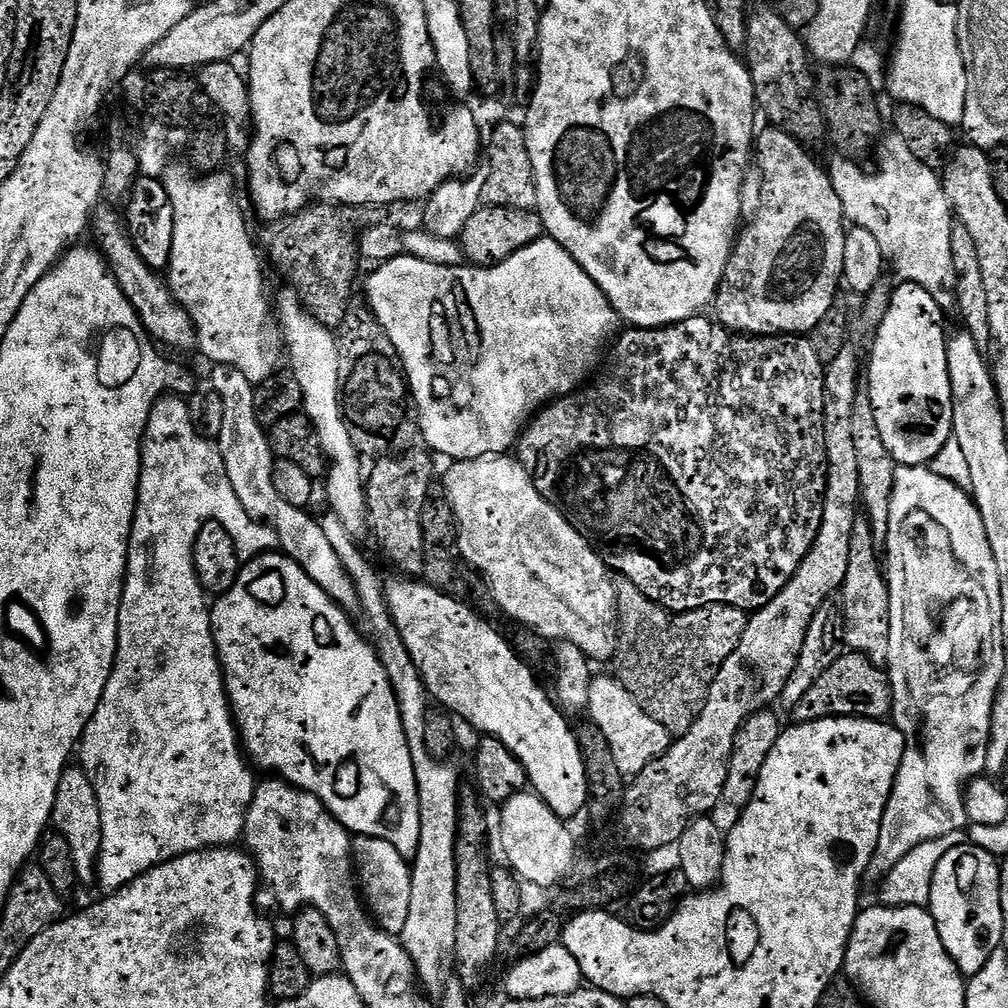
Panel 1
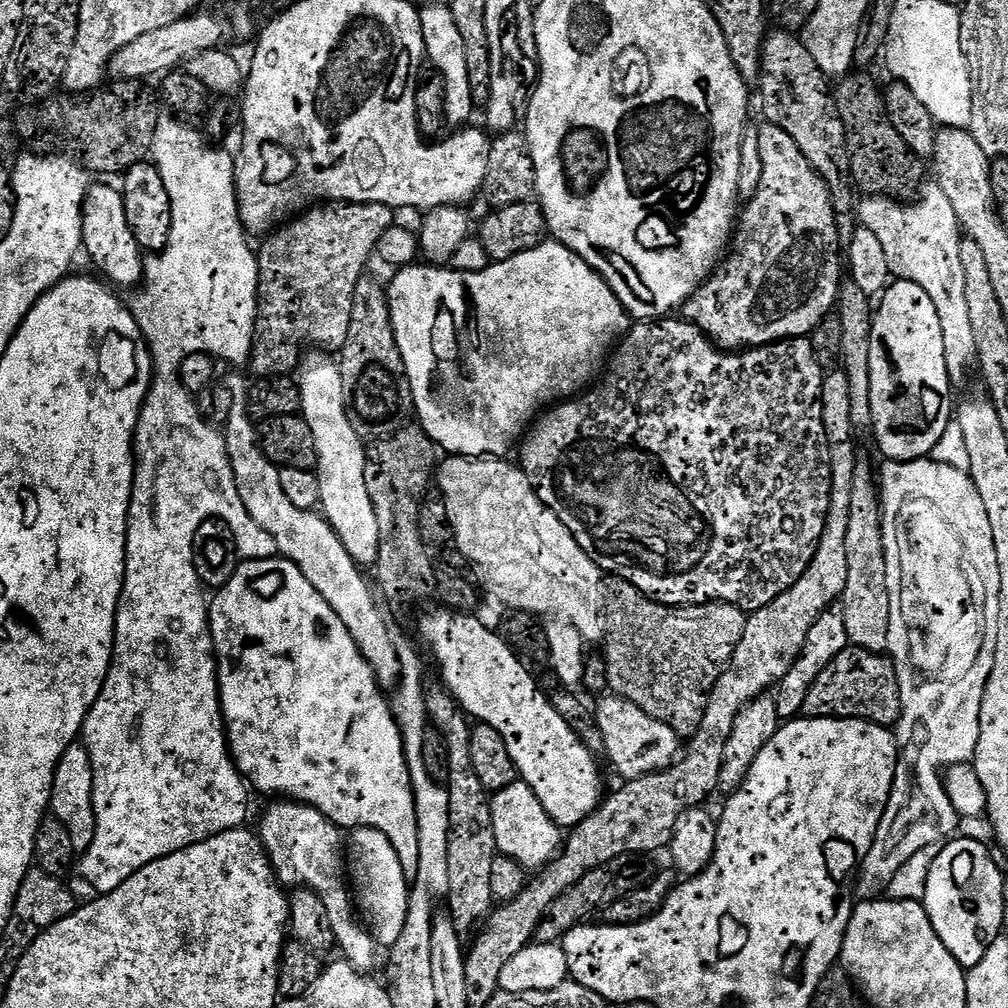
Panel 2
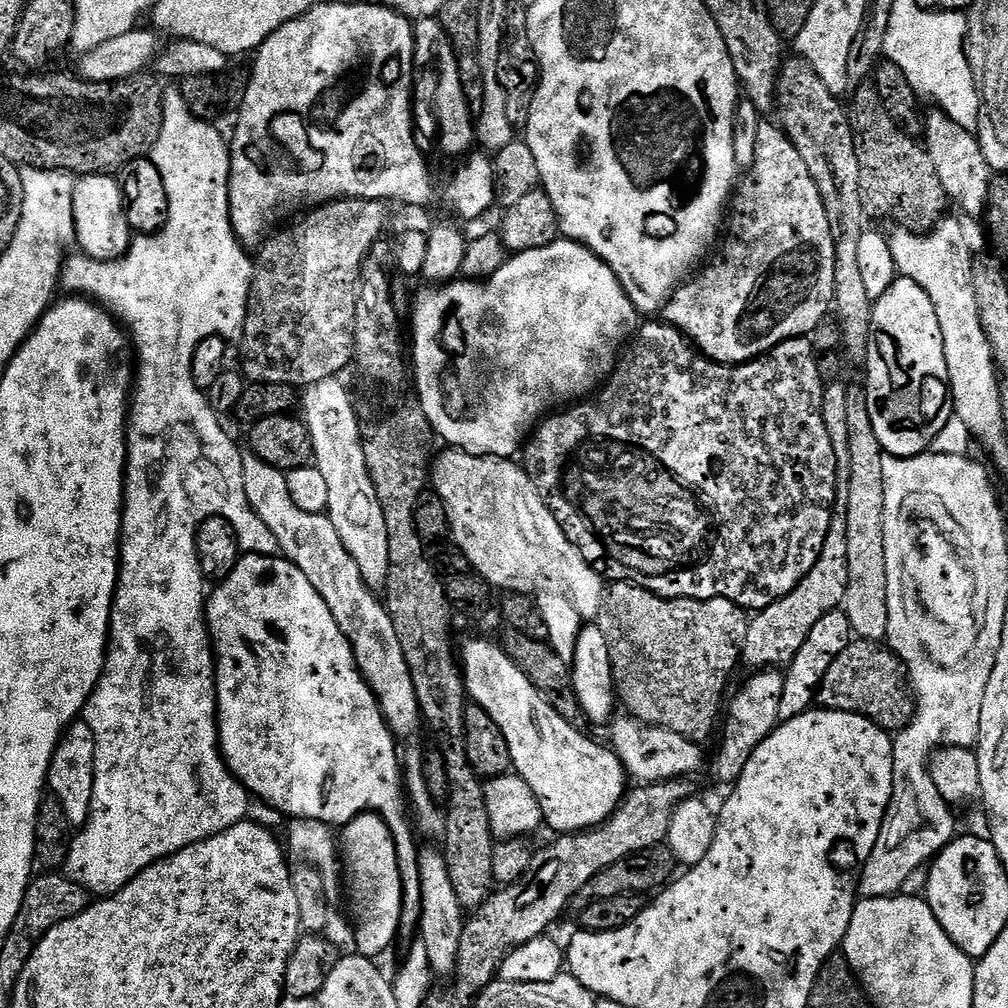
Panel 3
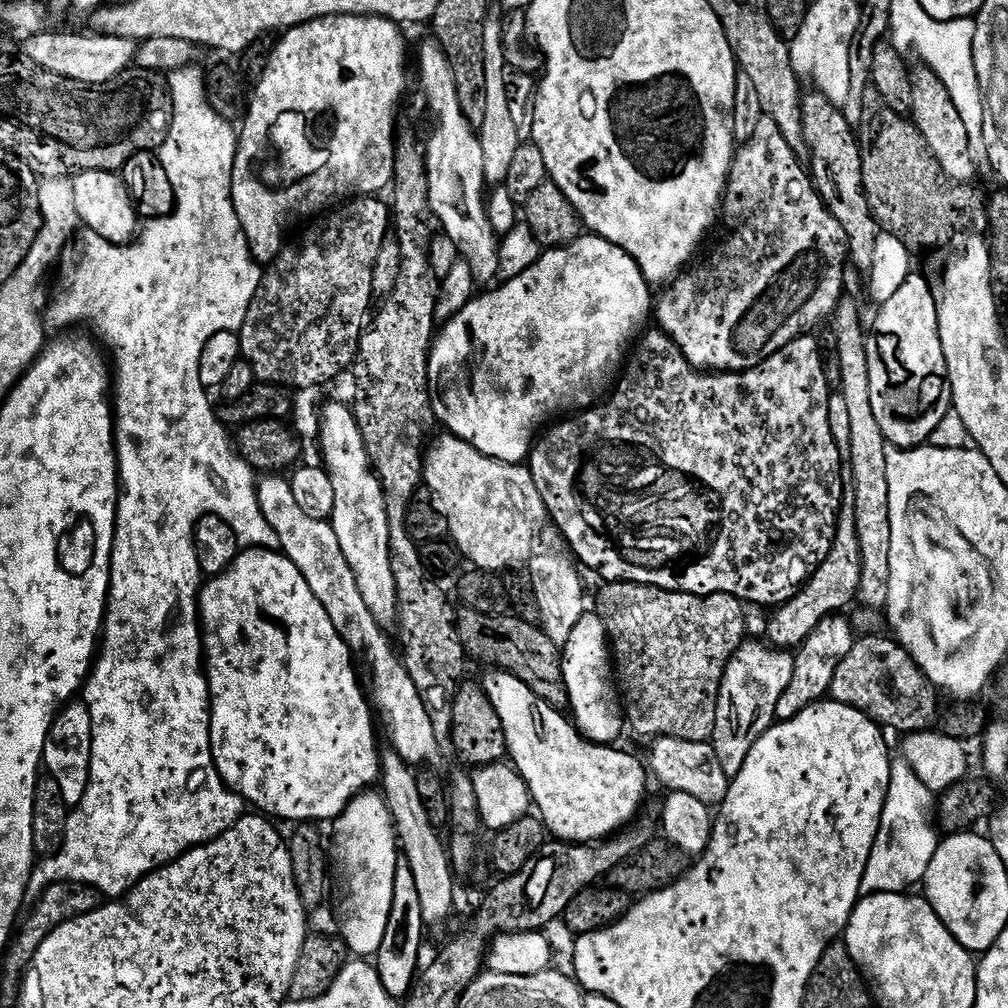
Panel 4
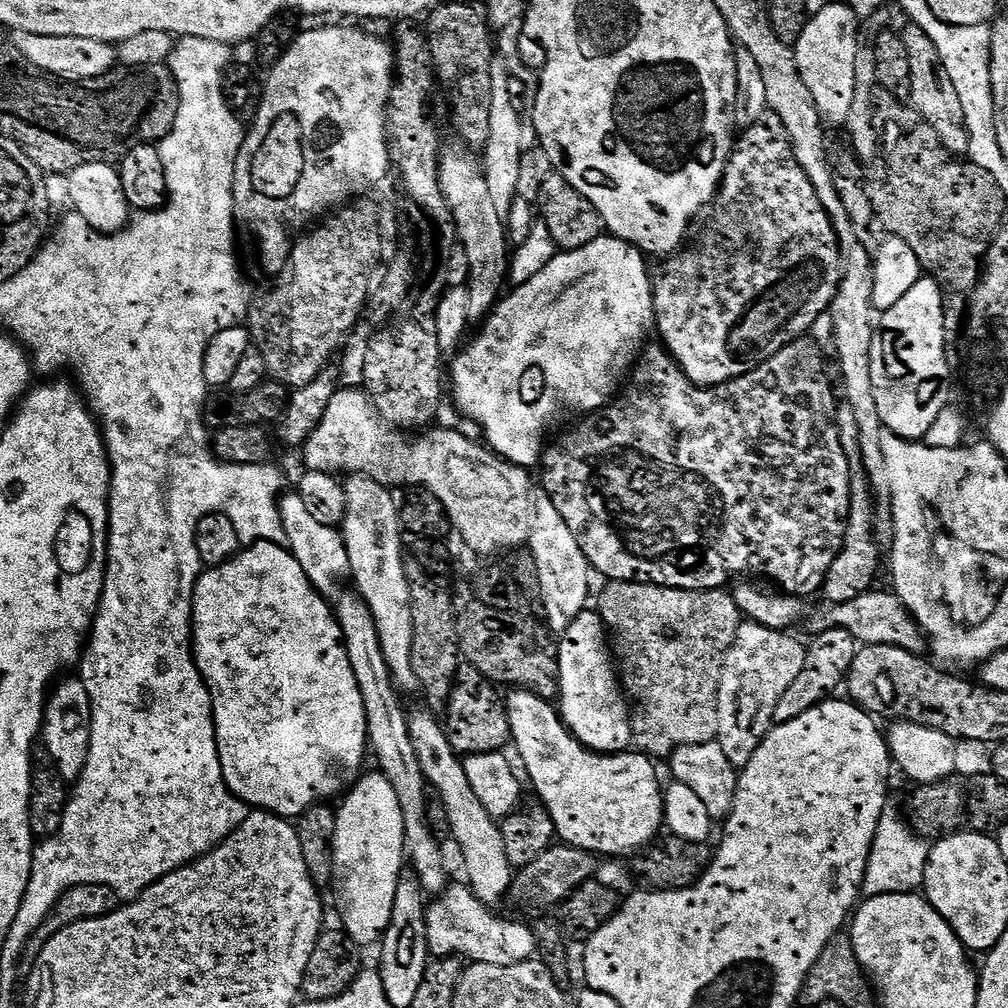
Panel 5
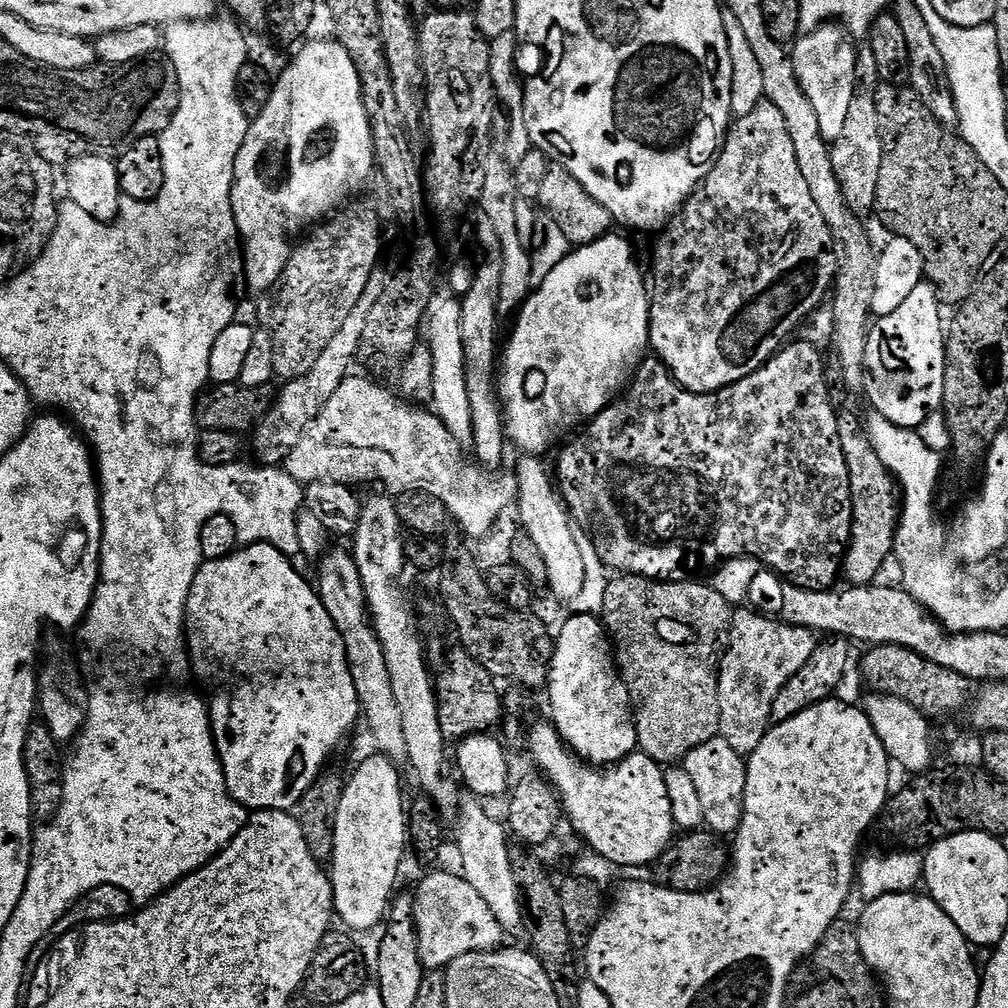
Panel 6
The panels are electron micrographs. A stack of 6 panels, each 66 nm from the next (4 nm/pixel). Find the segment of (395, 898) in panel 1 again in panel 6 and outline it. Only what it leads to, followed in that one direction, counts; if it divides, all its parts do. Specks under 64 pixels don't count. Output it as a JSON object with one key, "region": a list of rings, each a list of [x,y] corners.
{"region":[[[372,754],[369,760],[360,764],[360,769],[347,777],[342,806],[338,806],[336,819],[336,845],[330,861],[332,877],[332,902],[335,915],[345,929],[356,932],[368,932],[380,919],[385,919],[396,888],[396,875],[400,872],[400,863],[404,860],[404,847],[409,847],[408,822],[406,819],[406,800],[400,793],[400,774],[397,765],[386,756]]]}

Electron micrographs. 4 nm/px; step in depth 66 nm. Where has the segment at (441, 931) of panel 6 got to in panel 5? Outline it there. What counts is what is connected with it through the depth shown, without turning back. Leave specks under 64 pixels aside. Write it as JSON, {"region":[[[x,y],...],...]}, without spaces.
{"region":[[[453,883],[435,897],[436,900],[427,905],[426,934],[428,935],[428,951],[433,957],[443,958],[455,956],[465,958],[478,964],[494,966],[514,966],[523,960],[531,960],[537,955],[538,949],[535,934],[526,923],[519,924],[516,920],[503,920],[495,916],[493,909],[484,904],[472,892],[471,887],[463,883]]]}

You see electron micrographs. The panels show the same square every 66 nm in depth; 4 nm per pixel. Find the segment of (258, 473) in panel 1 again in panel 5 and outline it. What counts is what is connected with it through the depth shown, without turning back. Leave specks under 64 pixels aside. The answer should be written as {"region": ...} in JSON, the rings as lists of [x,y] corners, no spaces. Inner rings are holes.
{"region":[[[298,494],[281,495],[278,503],[280,505],[280,517],[284,527],[284,539],[286,547],[292,553],[292,557],[302,566],[306,578],[316,587],[317,592],[325,598],[337,595],[336,580],[349,575],[348,555],[344,545],[343,535],[336,528],[322,526],[313,516],[306,511],[302,498]],[[431,711],[411,713],[408,730],[414,744],[416,757],[422,766],[422,774],[429,785],[442,798],[448,811],[450,836],[456,839],[458,847],[464,851],[464,868],[468,871],[467,883],[474,895],[484,904],[496,906],[503,896],[509,895],[514,879],[514,869],[508,863],[506,850],[502,842],[499,823],[478,802],[470,781],[466,779],[464,761],[450,746],[441,721]]]}

